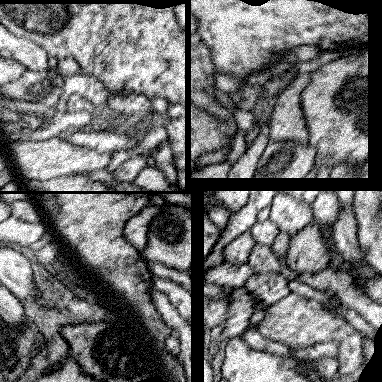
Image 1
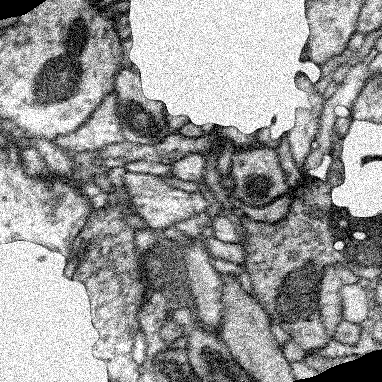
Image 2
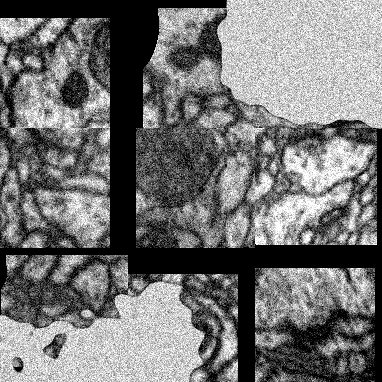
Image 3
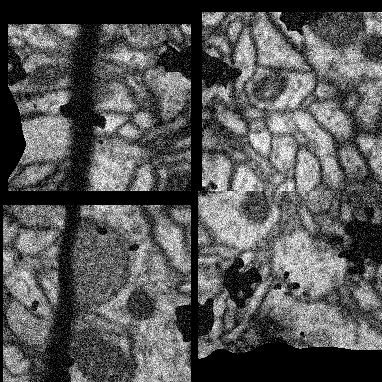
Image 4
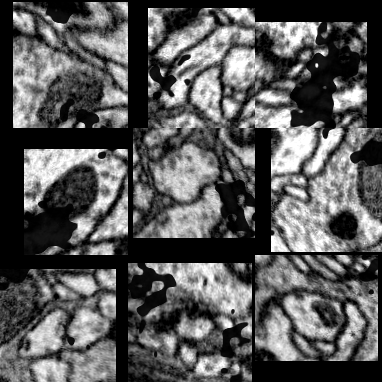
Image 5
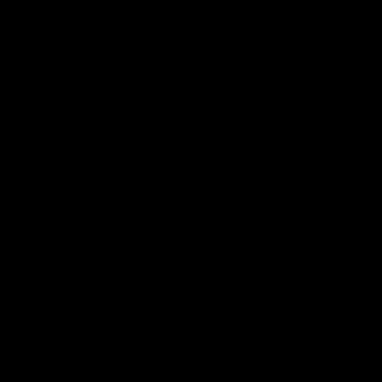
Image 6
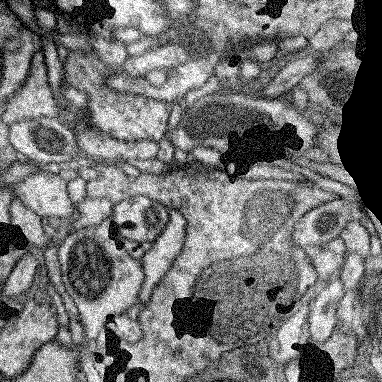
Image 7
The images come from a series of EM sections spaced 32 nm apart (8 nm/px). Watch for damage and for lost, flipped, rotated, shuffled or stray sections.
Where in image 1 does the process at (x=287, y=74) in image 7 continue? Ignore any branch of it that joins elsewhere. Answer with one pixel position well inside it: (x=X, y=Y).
(x=75, y=103)

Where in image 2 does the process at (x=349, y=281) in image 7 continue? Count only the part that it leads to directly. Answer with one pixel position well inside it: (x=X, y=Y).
(x=381, y=331)

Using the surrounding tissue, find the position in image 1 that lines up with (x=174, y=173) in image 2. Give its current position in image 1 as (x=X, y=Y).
(x=218, y=166)

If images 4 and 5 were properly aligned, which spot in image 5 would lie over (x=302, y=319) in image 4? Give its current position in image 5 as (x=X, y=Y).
(x=194, y=221)

